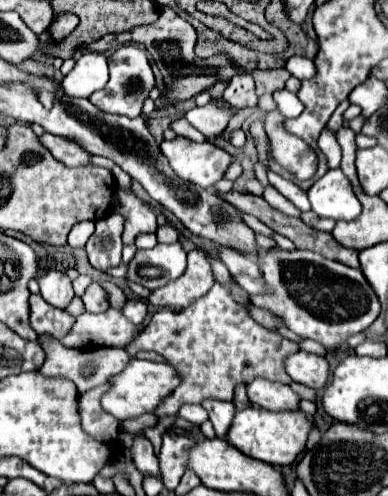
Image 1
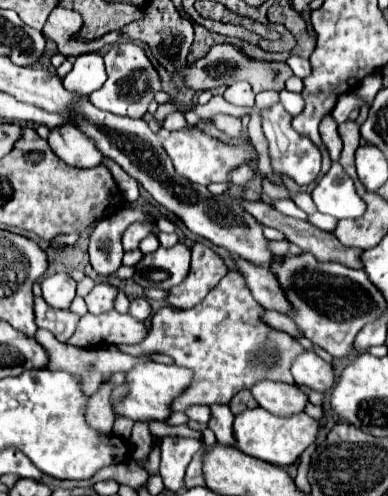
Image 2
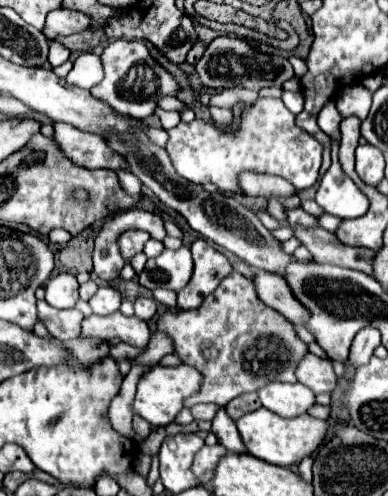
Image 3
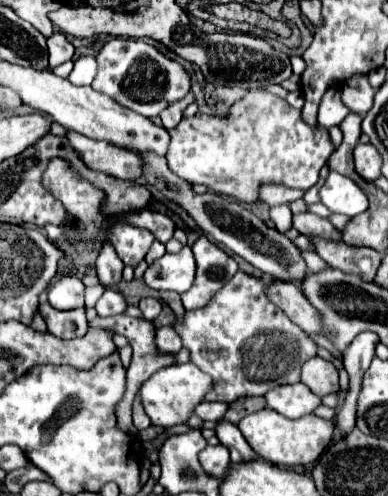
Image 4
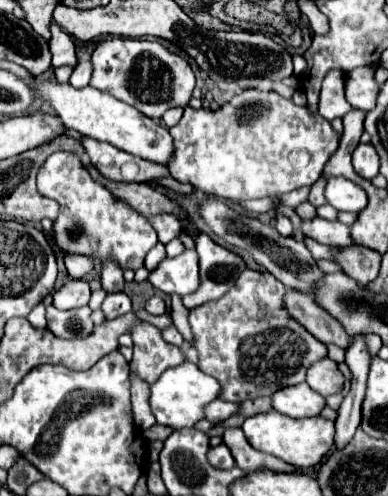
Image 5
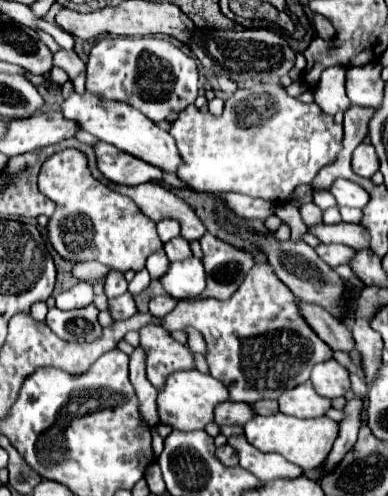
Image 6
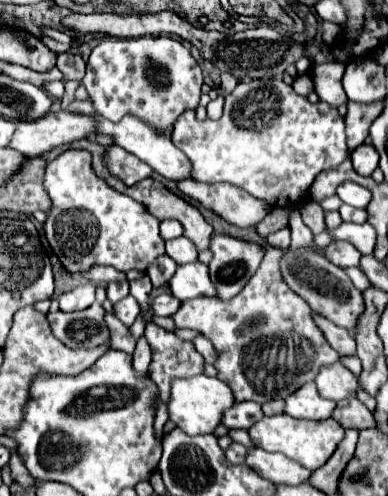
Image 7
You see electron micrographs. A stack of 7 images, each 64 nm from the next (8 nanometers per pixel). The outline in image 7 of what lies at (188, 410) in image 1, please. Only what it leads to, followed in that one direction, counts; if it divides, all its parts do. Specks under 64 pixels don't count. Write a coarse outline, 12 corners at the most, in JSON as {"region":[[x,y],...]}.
{"region":[[236,402],[222,416],[228,428],[250,428],[262,418],[256,402]]}

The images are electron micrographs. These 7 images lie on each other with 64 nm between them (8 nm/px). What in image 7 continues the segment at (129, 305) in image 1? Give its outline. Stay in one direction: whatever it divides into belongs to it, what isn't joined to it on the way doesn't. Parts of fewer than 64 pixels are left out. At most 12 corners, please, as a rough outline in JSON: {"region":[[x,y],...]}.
{"region":[[160,294],[150,308],[156,316],[172,316],[180,306],[172,294]]}

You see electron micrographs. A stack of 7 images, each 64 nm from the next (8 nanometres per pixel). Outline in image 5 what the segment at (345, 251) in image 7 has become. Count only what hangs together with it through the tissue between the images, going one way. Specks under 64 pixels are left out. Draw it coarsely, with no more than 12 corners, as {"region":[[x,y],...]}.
{"region":[[305,238],[304,244],[312,256],[332,260],[328,246],[318,244],[312,238]]}

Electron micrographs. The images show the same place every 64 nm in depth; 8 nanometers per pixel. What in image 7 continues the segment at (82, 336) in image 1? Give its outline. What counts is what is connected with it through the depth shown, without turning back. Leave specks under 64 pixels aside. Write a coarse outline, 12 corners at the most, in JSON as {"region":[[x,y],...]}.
{"region":[[152,322],[144,338],[152,350],[148,378],[160,400],[172,378],[202,374],[204,358]]}

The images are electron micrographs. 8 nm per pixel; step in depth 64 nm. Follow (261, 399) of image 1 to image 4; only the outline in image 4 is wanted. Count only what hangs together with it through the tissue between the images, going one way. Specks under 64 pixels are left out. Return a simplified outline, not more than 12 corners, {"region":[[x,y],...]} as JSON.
{"region":[[302,382],[276,386],[264,398],[286,418],[312,414],[320,398]]}

